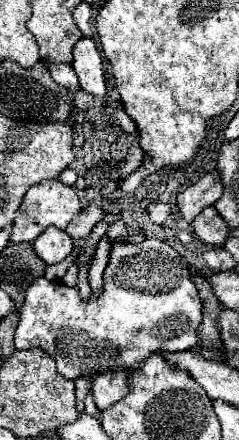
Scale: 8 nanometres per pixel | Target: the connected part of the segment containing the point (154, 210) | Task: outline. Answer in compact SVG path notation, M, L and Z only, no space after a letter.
M152 203L152 205L148 207L148 215L150 215L150 219L152 219L154 223L164 223L170 213L172 213L172 211L170 211L170 205L168 205L168 203Z

